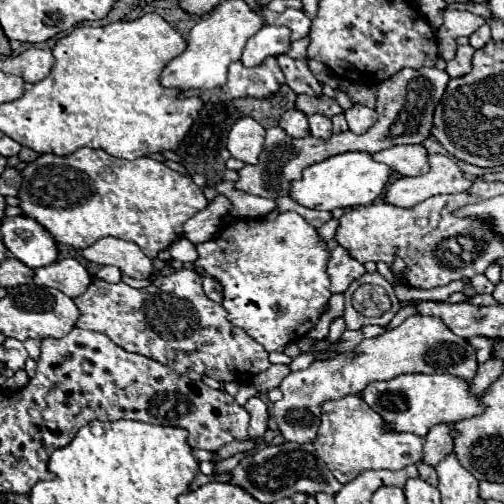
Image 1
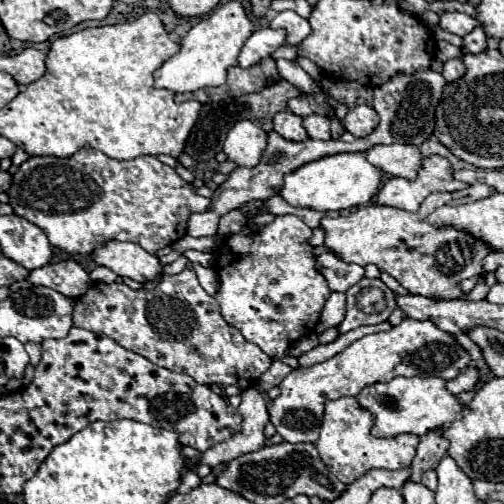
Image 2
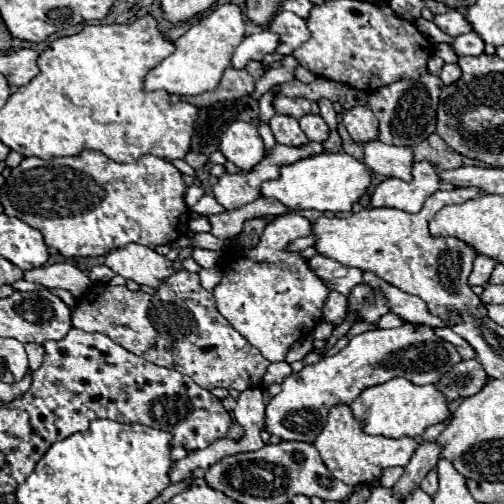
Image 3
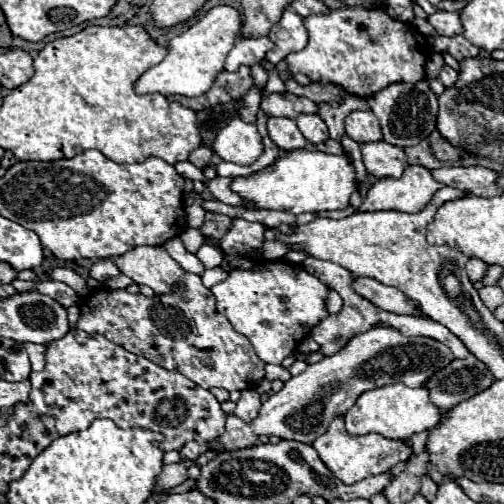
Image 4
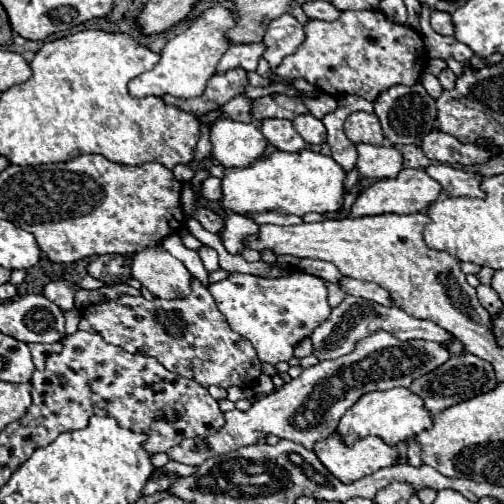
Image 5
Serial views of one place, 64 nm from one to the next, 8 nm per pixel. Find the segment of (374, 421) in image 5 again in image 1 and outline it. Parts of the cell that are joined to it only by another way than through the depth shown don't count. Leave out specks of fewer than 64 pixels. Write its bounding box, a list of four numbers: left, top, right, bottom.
[362,374,484,436]

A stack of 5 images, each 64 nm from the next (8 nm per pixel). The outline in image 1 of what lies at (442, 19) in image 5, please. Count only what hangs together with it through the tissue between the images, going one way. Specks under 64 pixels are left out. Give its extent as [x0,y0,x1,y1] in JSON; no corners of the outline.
[437,10,484,60]

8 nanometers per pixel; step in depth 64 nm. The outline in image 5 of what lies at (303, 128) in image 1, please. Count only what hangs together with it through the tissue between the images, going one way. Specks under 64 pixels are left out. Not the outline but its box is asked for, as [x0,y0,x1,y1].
[260,118,306,152]

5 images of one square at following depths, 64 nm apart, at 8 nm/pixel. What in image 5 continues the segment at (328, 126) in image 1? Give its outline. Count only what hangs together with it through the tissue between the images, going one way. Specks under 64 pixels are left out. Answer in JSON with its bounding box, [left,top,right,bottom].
[294,114,326,144]

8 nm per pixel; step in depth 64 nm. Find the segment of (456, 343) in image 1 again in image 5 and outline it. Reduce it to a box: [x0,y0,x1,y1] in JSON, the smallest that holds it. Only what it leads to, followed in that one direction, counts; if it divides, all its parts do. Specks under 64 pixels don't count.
[166,332,450,466]

